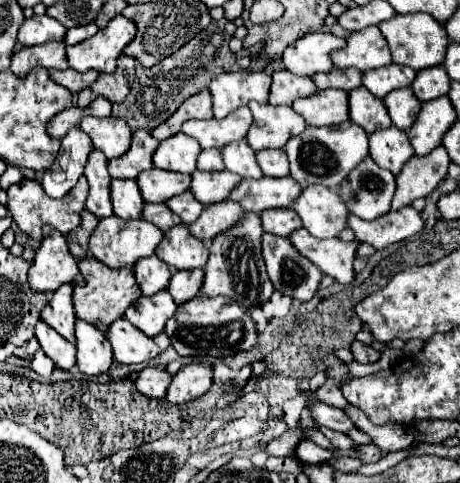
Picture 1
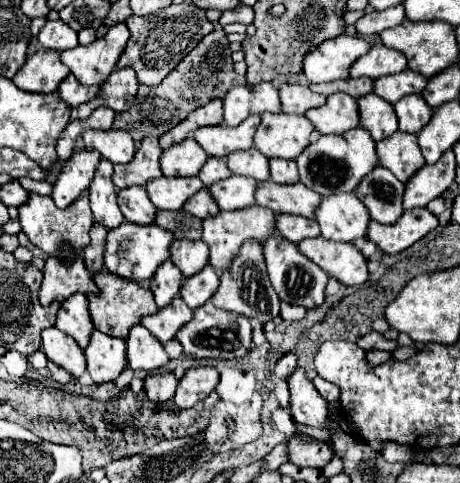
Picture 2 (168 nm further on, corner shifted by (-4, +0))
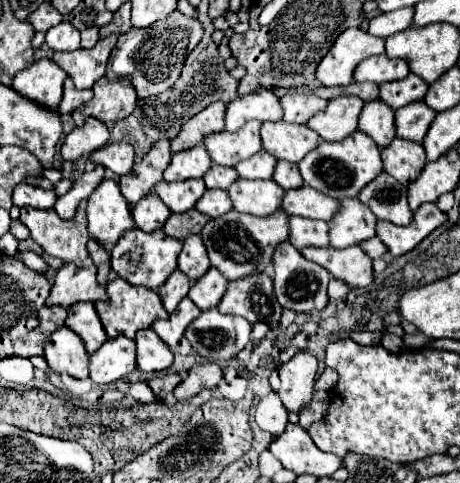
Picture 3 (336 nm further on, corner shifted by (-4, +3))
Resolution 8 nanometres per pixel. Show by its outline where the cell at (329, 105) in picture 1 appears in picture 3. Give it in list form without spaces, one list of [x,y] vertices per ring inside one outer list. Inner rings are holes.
[[[338,96],[328,102],[328,106],[316,112],[308,126],[328,142],[344,140],[358,128],[358,116],[364,102],[356,96]]]

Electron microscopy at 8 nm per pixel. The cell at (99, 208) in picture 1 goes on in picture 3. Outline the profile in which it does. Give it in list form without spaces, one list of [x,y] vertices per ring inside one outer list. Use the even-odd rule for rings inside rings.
[[[104,178],[100,186],[92,192],[86,206],[88,214],[88,232],[102,246],[114,244],[124,230],[134,226],[130,206],[124,202],[118,184],[112,178]]]

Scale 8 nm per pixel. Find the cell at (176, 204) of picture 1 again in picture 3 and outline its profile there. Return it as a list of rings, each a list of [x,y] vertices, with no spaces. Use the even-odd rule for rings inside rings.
[[[206,190],[194,208],[208,214],[210,218],[214,218],[214,216],[222,216],[224,212],[230,212],[232,202],[230,202],[226,190]]]

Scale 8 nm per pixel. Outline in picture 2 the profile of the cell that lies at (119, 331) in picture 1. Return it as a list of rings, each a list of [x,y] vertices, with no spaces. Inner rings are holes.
[[[142,325],[132,327],[126,343],[128,343],[128,365],[132,369],[152,371],[160,369],[170,361],[162,343],[156,341],[156,337],[148,333],[148,329]]]

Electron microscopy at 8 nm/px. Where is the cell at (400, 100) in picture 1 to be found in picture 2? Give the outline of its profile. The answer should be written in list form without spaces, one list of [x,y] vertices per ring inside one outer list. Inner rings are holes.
[[[404,97],[400,99],[396,105],[396,115],[398,115],[398,129],[404,133],[418,133],[432,117],[432,109],[428,109],[428,105],[424,105],[422,97]]]

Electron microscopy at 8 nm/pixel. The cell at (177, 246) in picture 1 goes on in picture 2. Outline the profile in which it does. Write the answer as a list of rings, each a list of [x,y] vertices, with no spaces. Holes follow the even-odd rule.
[[[188,239],[174,241],[170,261],[182,271],[184,277],[192,277],[208,265],[208,245],[204,245],[204,241]]]

